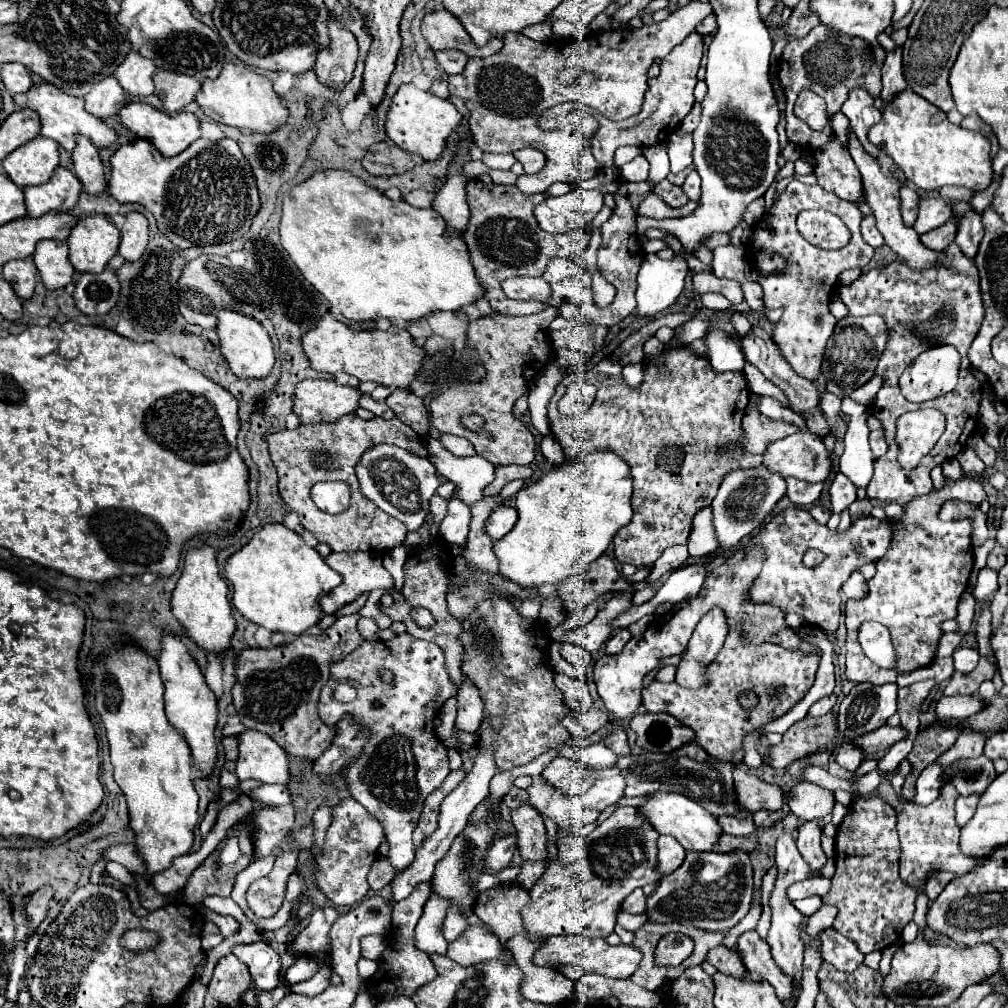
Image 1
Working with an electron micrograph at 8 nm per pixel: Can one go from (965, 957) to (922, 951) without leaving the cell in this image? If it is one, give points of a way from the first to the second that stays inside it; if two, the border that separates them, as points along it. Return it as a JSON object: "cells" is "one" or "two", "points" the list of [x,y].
{"cells":"one","points":[[932,952]]}

